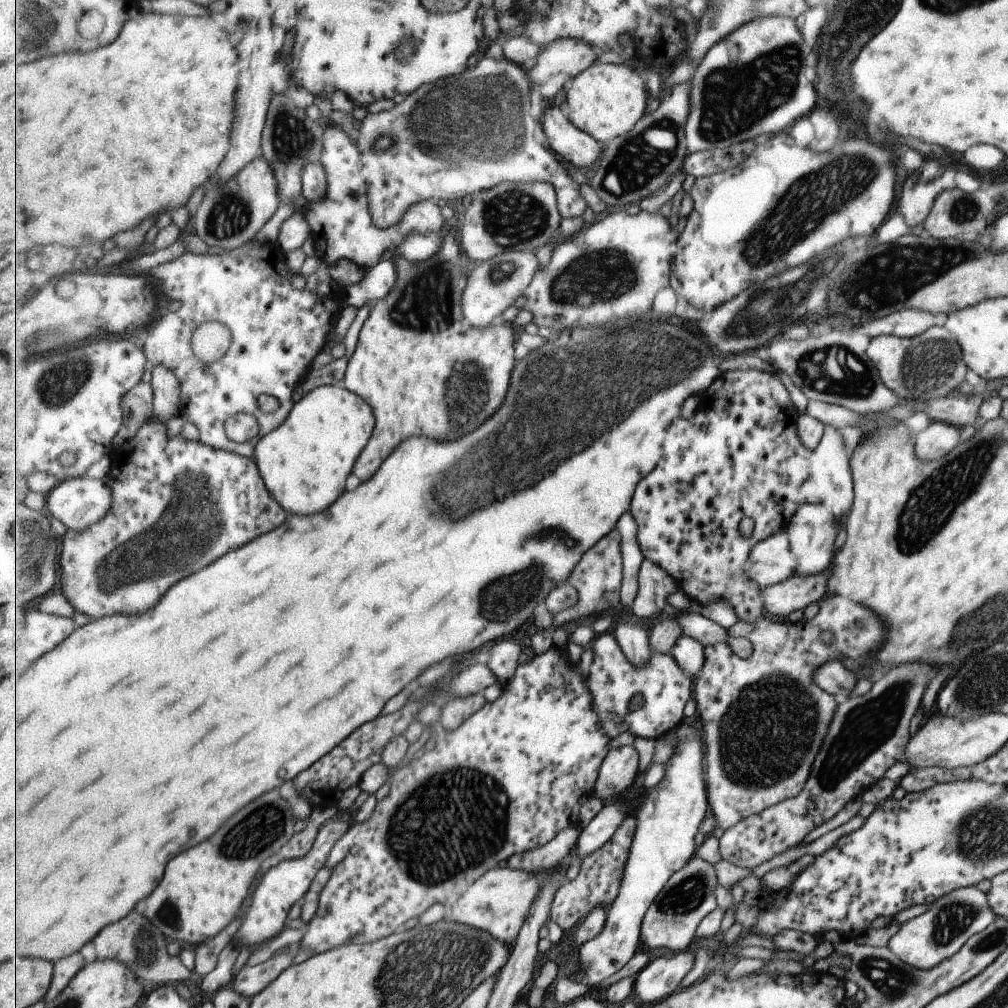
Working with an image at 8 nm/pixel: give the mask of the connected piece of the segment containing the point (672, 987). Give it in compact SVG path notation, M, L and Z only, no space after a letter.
M679 951L670 958L663 955L652 960L637 975L635 993L641 1005L655 1005L680 990L681 982L695 966L696 952Z

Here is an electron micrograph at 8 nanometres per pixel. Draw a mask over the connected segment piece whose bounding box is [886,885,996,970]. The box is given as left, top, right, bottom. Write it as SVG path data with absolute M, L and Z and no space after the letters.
M975 885L961 887L939 898L936 898L929 909L918 916L906 920L887 941L886 947L903 963L910 964L916 969L932 969L941 959L947 960L957 952L961 945L972 935L983 930L996 916L990 909L986 893L977 889Z

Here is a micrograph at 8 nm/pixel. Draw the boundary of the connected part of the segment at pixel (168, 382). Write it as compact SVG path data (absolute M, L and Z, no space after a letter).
M159 365L150 368L154 388L154 416L156 421L169 422L180 410L181 381L173 370Z

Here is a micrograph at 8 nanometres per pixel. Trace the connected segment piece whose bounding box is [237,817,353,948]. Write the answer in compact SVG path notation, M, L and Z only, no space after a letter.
M336 817L329 820L321 827L315 844L307 856L300 859L281 860L278 865L271 867L259 882L256 890L251 895L251 904L245 914L244 923L237 932L240 944L246 947L263 944L275 938L288 924L289 910L293 904L303 901L308 890L312 888L317 874L328 864L333 847L353 828L353 822L340 820Z

